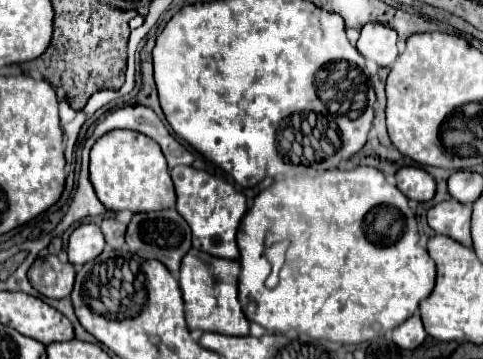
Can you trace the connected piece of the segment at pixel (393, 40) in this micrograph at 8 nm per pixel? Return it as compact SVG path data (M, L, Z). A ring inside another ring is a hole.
M367 23L361 29L357 51L381 67L393 65L397 59L397 33L381 23Z

